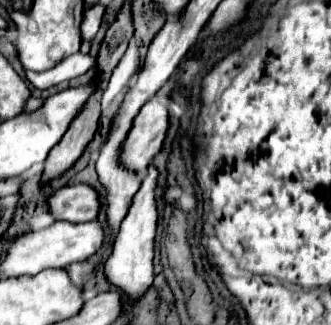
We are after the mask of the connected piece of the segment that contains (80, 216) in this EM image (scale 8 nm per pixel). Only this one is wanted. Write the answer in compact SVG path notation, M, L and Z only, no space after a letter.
M86 184L64 186L48 196L48 210L62 222L90 222L98 216L98 192Z

